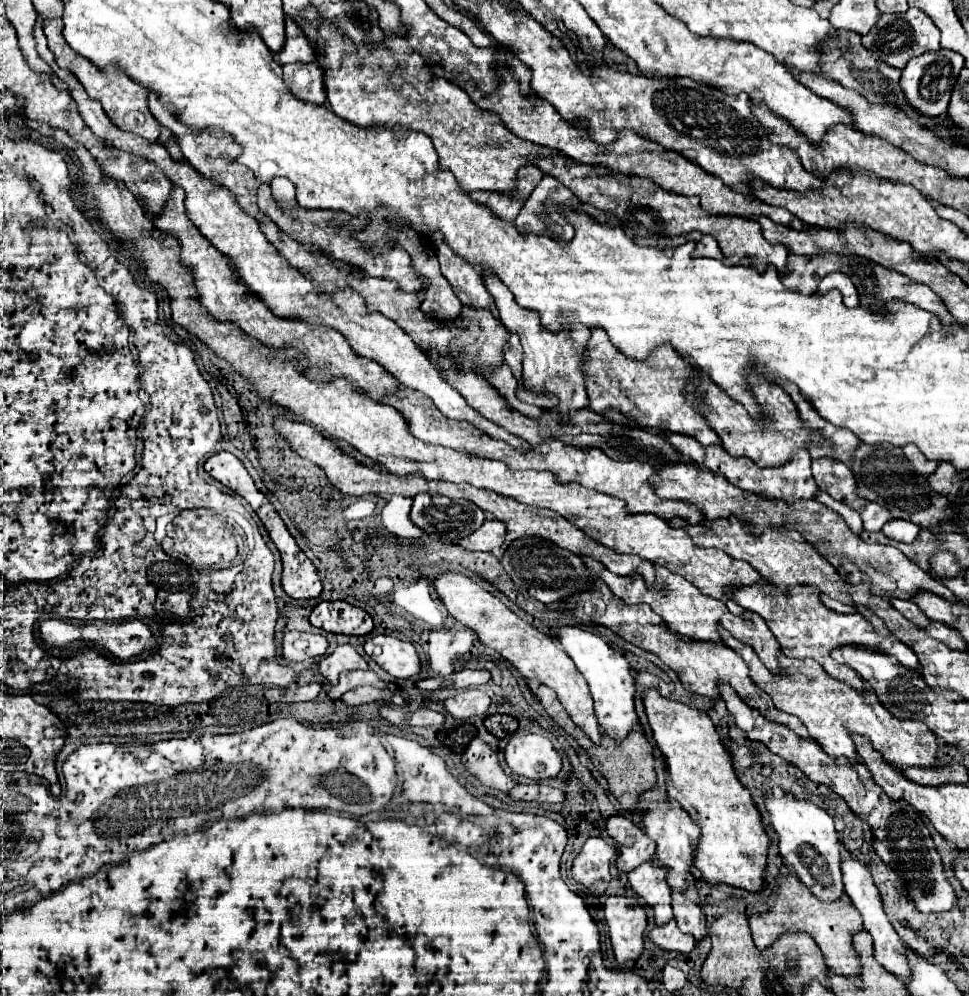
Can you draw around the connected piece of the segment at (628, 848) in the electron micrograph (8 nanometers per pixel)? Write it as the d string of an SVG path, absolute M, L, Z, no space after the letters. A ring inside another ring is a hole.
M624 815L610 817L606 821L606 831L618 843L620 853L616 859L616 867L620 871L630 873L638 865L652 859L652 855L656 851L656 843L628 817L624 817Z

